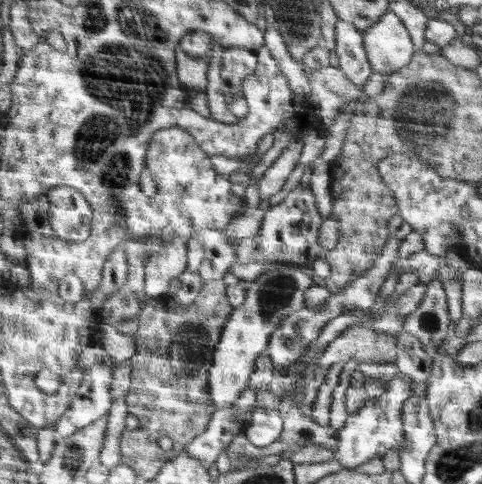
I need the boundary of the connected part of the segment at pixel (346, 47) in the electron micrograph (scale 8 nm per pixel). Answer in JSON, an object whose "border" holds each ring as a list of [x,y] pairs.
{"border":[[[338,19],[335,28],[336,47],[334,52],[339,58],[339,68],[346,74],[346,78],[362,90],[366,80],[374,74],[372,65],[368,63],[362,32],[348,21]]]}

